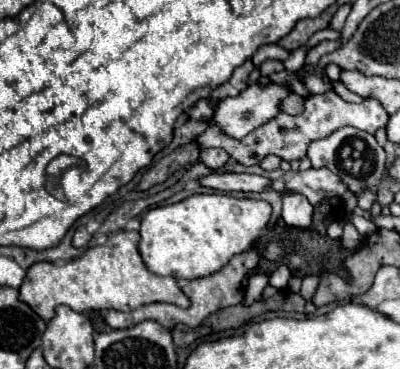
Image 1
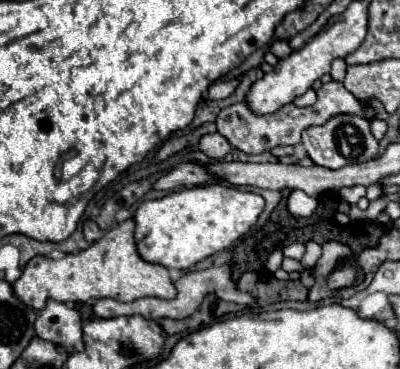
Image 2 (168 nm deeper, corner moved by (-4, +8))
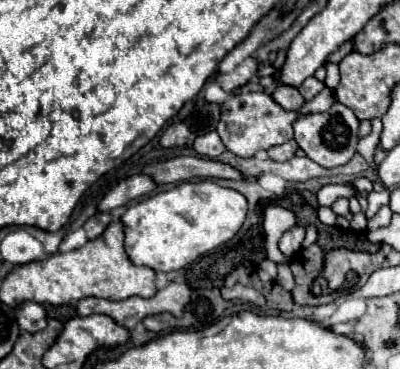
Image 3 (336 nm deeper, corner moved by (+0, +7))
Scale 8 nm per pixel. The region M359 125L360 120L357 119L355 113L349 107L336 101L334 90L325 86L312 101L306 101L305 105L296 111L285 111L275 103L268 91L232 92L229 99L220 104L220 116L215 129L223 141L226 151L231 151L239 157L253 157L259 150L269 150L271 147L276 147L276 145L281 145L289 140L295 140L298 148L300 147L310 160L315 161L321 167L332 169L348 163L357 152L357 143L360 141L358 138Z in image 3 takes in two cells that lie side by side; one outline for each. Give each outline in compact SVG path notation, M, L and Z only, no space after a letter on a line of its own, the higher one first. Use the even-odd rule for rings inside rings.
M324 87L321 92L296 111L285 111L275 103L271 93L263 90L248 91L246 93L232 92L225 103L220 104L220 116L216 131L226 151L243 157L253 157L259 150L269 150L271 147L286 143L293 138L293 122L299 114L322 113L335 103L334 90Z
M335 100L331 108L322 113L299 114L293 122L293 138L298 148L305 152L310 160L315 161L321 167L332 169L345 165L357 152L357 143L360 120L355 113Z

